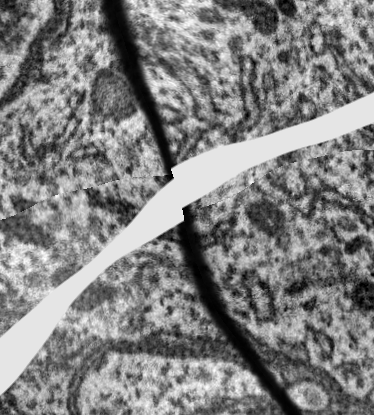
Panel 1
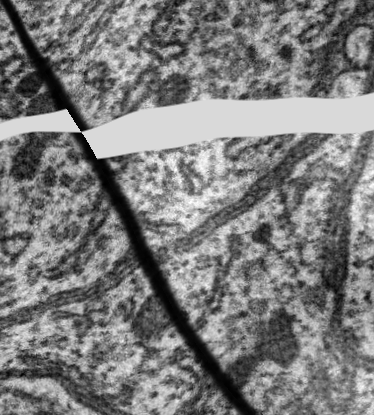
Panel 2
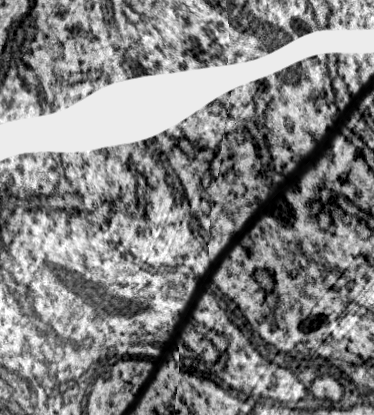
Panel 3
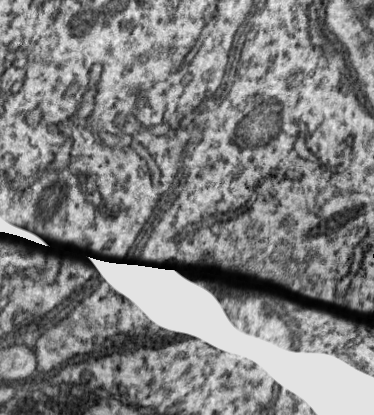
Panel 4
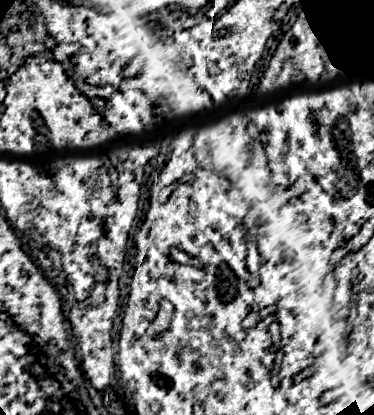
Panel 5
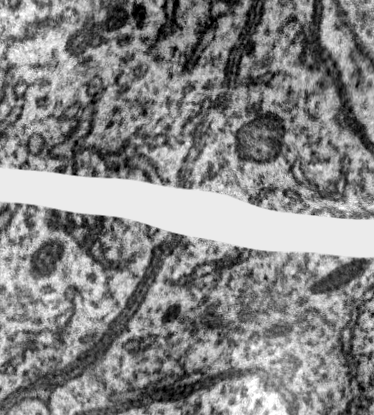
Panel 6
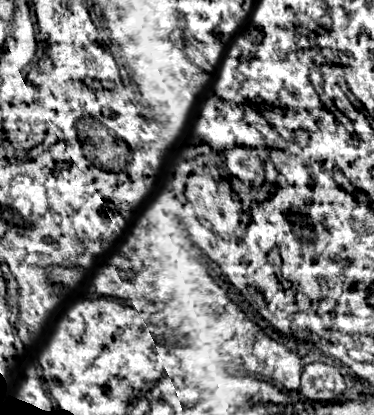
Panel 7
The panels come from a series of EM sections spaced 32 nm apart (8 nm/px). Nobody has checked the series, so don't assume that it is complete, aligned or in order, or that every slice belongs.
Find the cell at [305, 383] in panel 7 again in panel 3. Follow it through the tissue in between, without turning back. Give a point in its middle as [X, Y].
[323, 387]

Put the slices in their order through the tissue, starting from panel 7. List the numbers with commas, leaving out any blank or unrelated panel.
7, 6, 4, 1, 2, 5, 3

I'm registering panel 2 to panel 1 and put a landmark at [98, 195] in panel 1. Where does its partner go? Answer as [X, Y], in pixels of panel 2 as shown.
[202, 315]

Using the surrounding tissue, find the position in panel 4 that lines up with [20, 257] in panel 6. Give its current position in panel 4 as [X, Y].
[22, 204]

